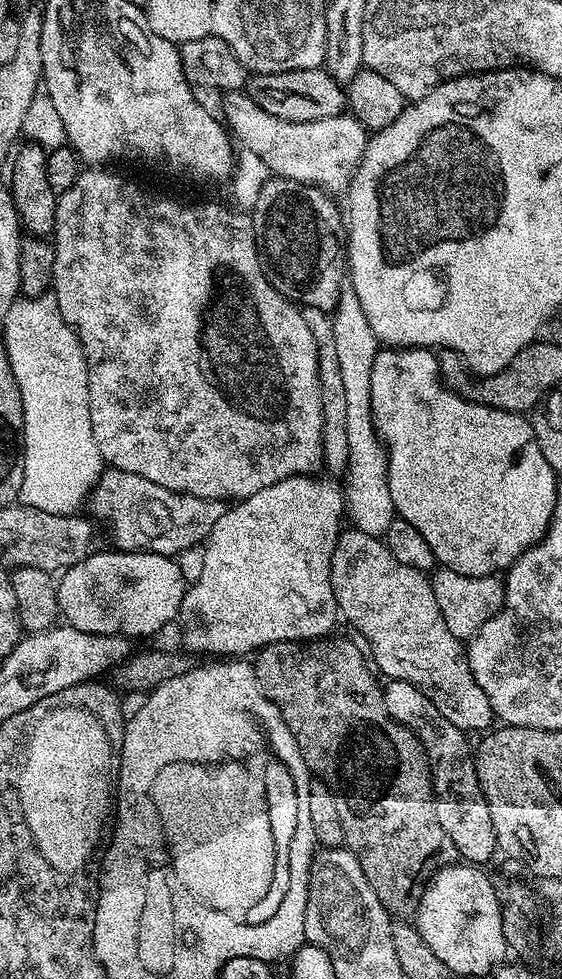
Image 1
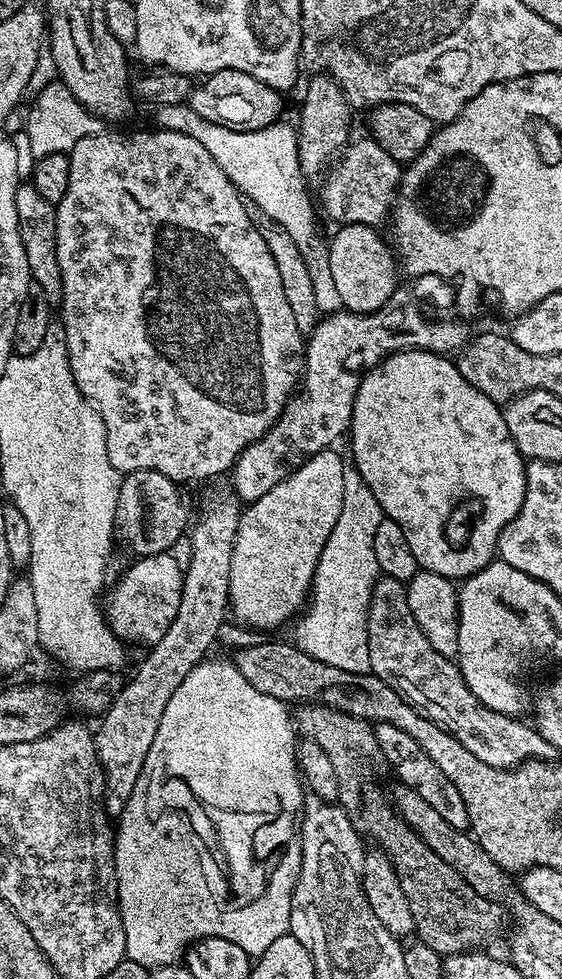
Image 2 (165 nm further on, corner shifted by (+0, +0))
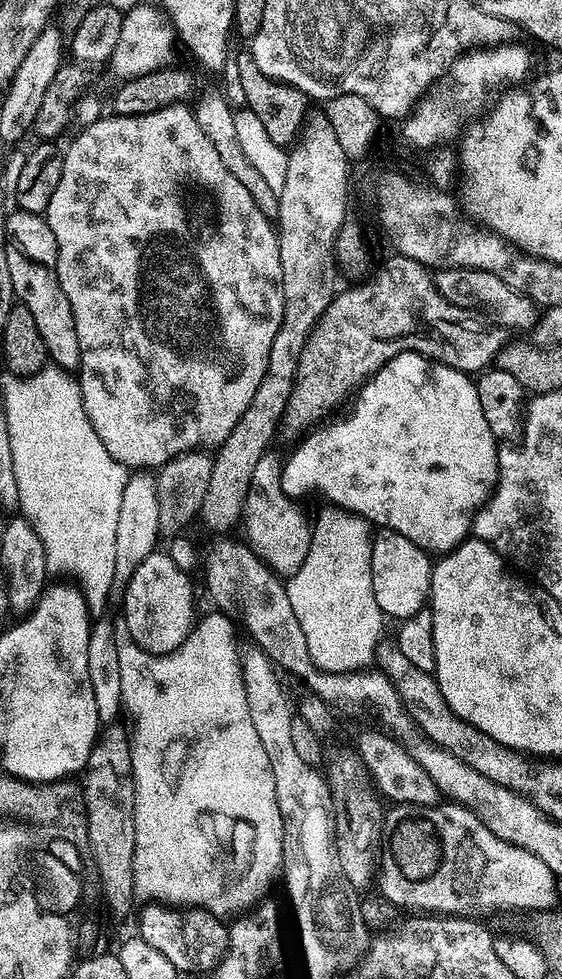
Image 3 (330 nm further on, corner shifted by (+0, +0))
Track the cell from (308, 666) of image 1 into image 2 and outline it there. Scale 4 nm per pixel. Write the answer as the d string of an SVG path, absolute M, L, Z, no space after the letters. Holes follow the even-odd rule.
M302 704L295 712L299 735L318 742L334 765L340 787L339 803L346 809L350 822L361 837L372 839L391 858L410 902L410 914L414 914L415 935L436 953L450 957L465 951L469 947L468 940L474 939L476 932L480 936L492 936L502 931L504 920L506 922L504 905L479 896L396 813L389 793L380 785L380 767L383 769L386 761L376 741L375 727L367 720L359 720L357 716L327 708L324 704ZM459 928L460 936L456 936Z

